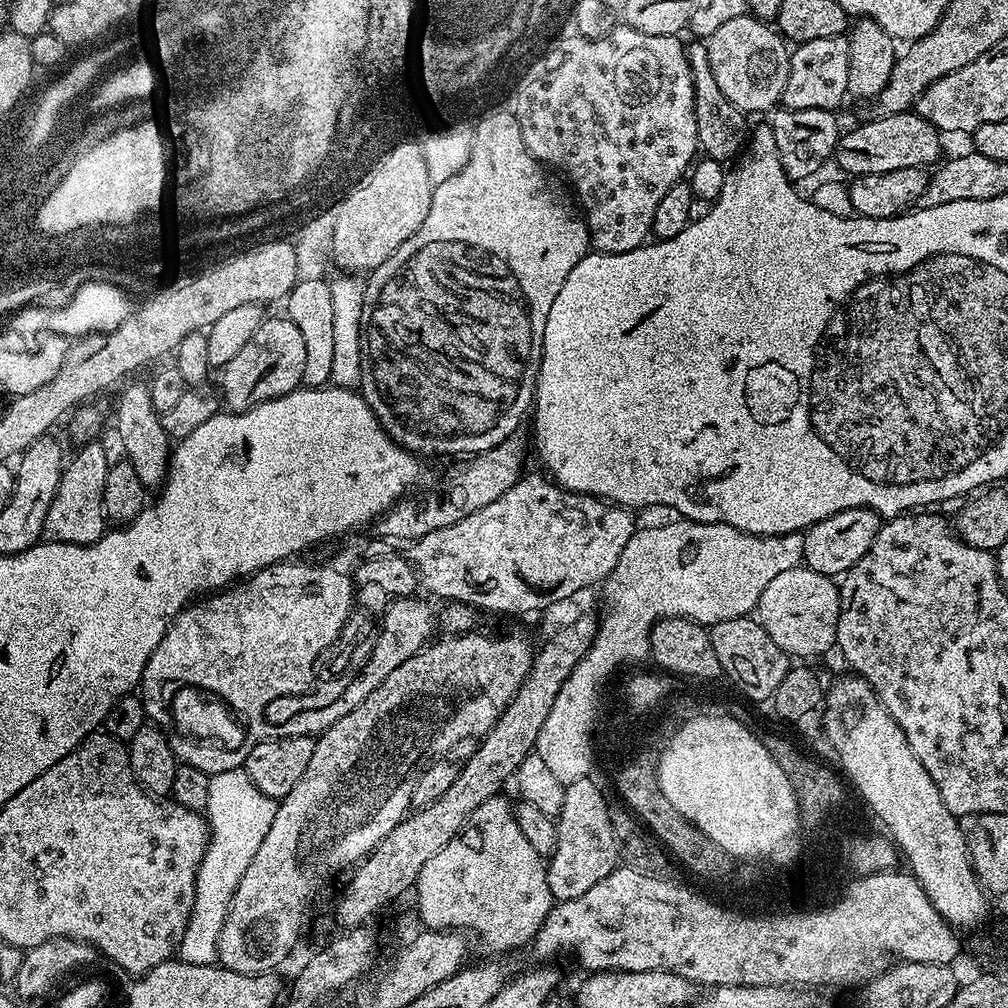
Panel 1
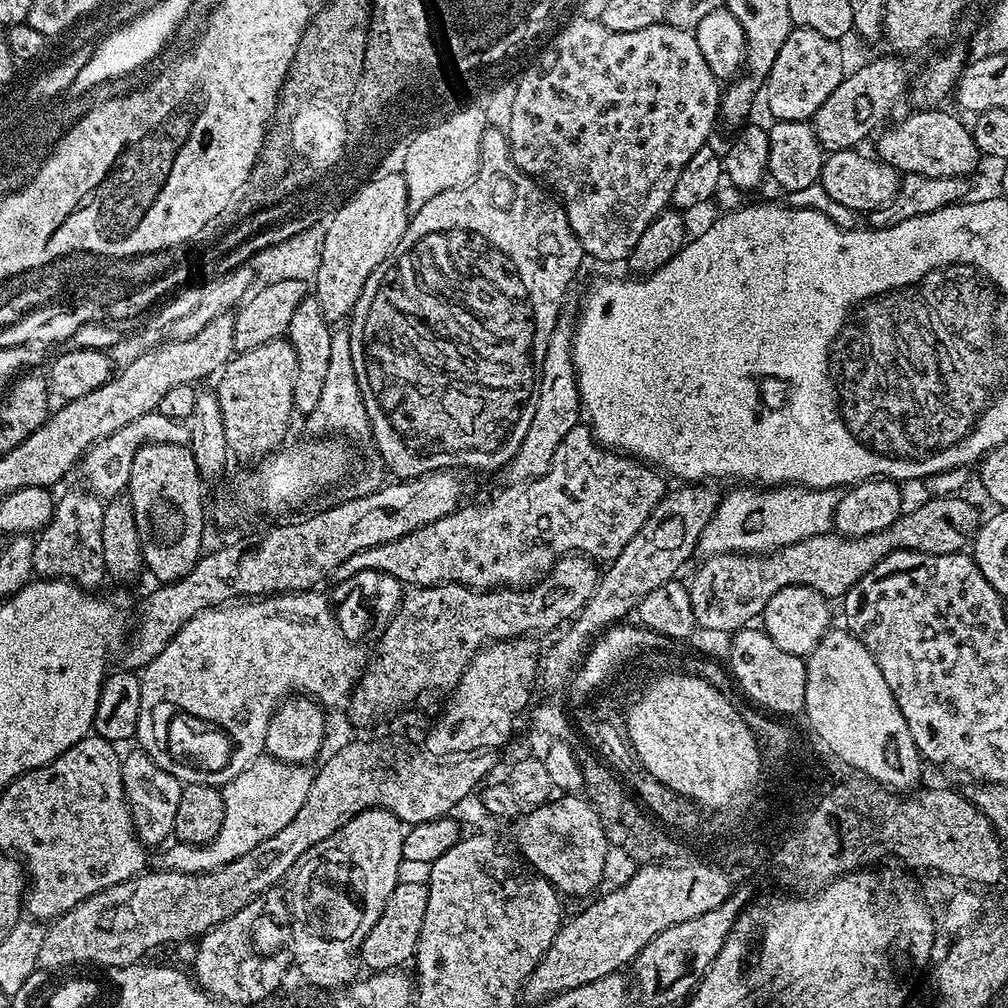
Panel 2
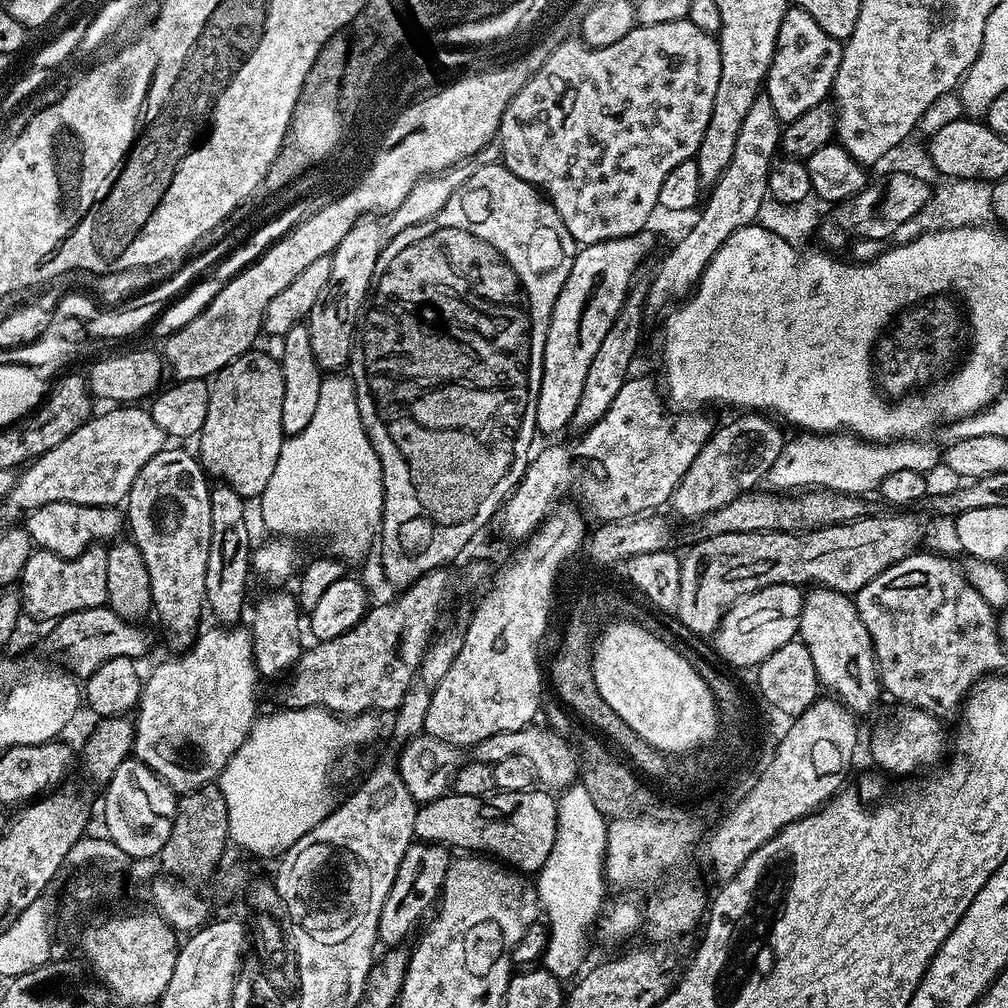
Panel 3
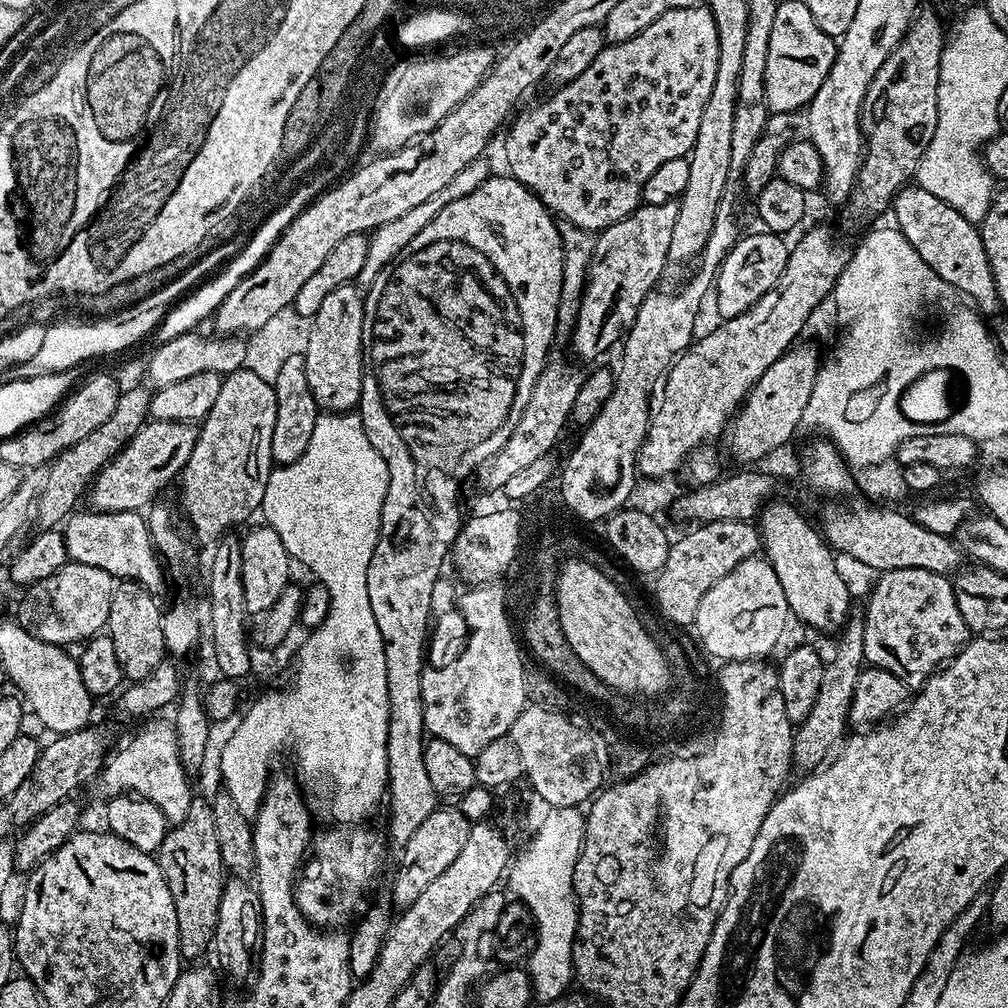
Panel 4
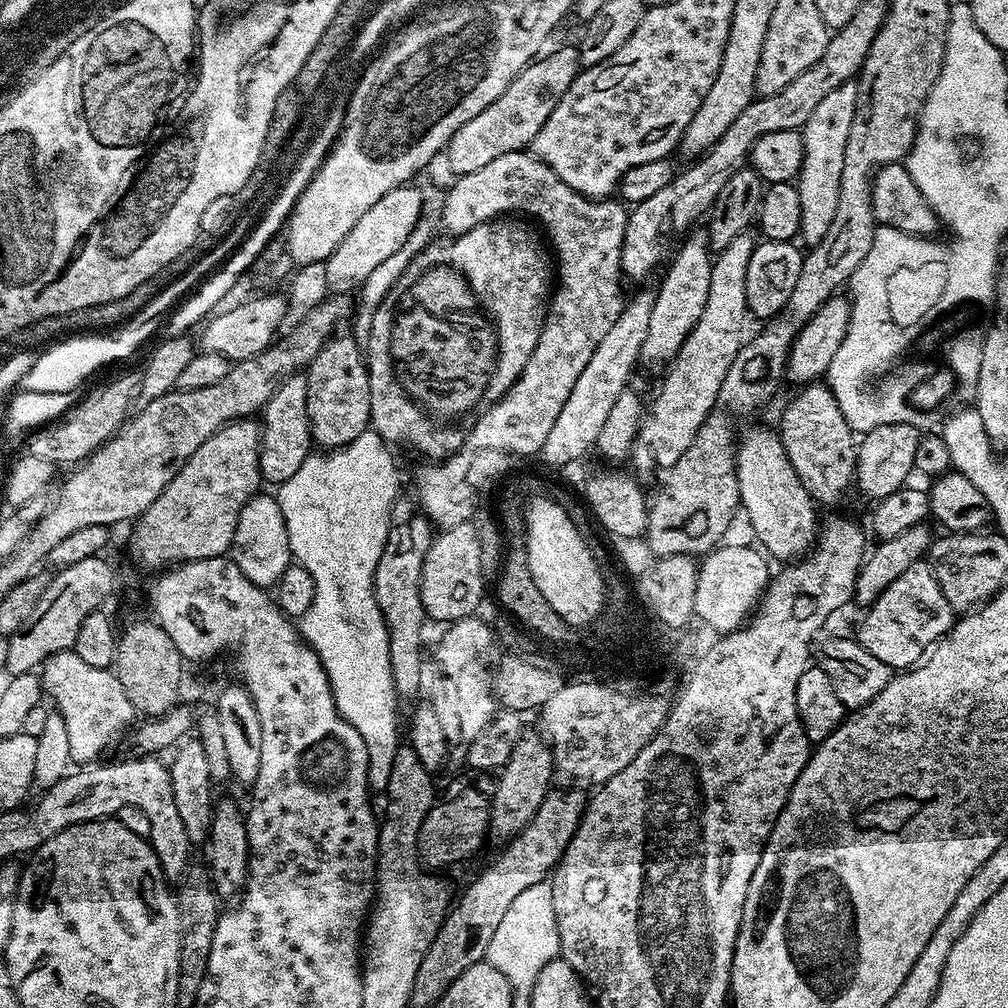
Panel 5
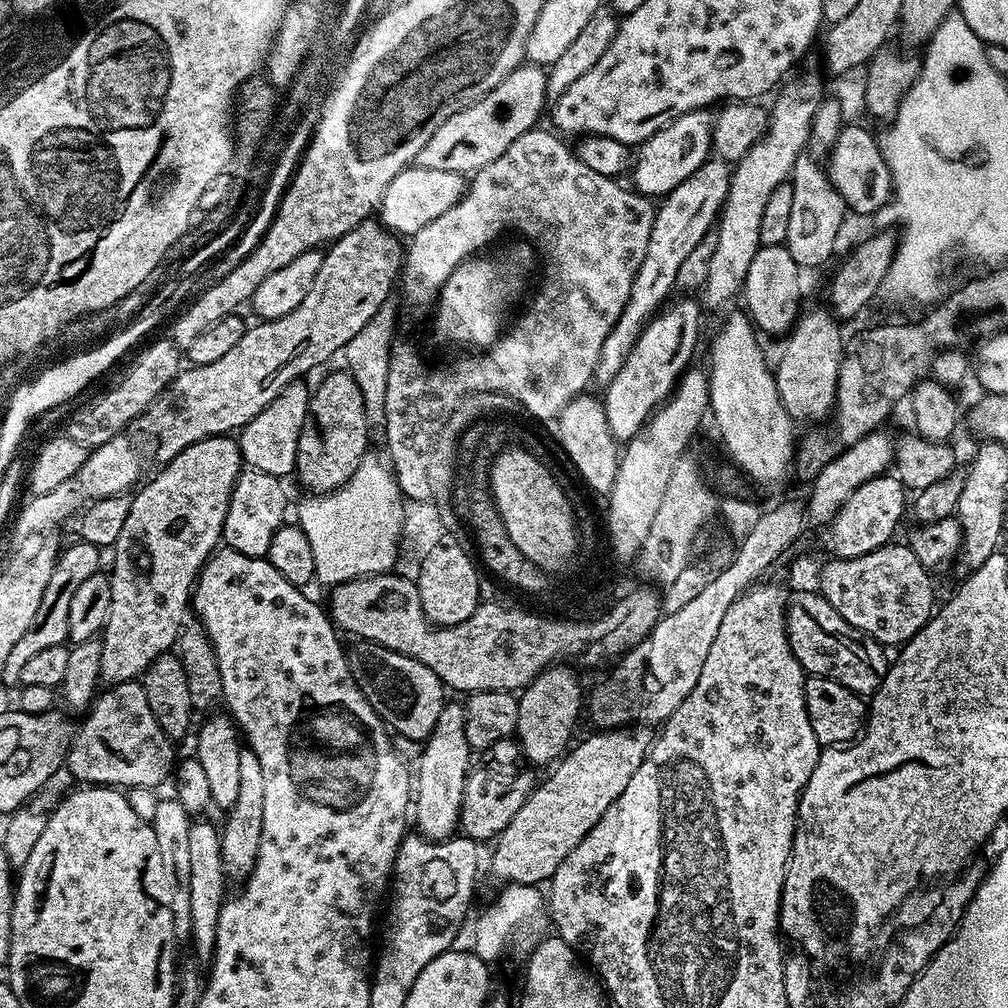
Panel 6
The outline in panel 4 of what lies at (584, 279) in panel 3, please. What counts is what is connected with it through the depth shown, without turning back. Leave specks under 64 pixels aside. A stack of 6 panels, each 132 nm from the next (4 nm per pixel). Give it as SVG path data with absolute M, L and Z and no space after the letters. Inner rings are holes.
M674 200L661 204L641 203L639 208L633 210L626 218L622 218L622 222L614 222L595 237L592 265L588 267L588 283L584 286L584 296L580 300L580 309L576 315L576 325L572 327L570 333L572 348L582 359L596 360L607 348L615 349L634 322L643 299L661 283L660 275L663 274L664 267L669 267L670 264L668 259L670 237L674 231L674 222L678 222L679 209L679 203Z

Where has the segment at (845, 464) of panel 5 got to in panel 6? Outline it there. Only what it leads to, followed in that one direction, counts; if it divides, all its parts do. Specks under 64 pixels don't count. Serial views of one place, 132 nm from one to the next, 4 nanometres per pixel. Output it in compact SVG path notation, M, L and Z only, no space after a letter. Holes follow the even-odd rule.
M827 307L824 308L812 308L799 317L787 333L788 341L780 352L780 361L774 364L780 401L794 422L824 422L827 416L829 419L833 415L836 406L838 370L844 361L846 339L840 333L841 321Z

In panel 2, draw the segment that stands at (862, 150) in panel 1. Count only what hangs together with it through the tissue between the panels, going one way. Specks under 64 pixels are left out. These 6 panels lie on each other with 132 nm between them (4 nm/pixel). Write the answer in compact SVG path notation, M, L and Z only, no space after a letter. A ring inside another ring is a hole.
M944 110L919 111L902 117L893 128L885 127L880 132L875 137L875 140L877 139L876 149L874 149L875 155L883 163L894 166L897 172L901 174L922 174L926 178L950 178L951 176L971 177L971 172L982 163L980 151L972 137L971 127L967 123L963 124L958 117L951 116L948 112L940 112Z

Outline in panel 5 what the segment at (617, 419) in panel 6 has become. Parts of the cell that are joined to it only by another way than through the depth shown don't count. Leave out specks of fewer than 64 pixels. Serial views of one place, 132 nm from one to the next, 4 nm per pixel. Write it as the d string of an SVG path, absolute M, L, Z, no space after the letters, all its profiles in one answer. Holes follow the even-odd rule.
M689 231L683 237L684 245L677 250L676 257L674 252L667 261L668 270L660 282L660 288L655 291L654 310L650 313L650 334L646 334L646 342L642 342L641 365L653 364L654 367L663 369L671 364L678 350L682 350L682 342L686 342L686 338L694 330L698 318L702 318L706 294L710 294L713 257L710 255L707 231L696 231Z

